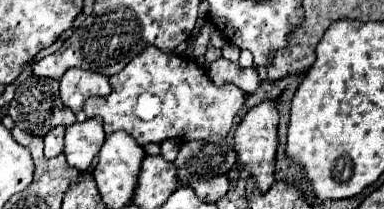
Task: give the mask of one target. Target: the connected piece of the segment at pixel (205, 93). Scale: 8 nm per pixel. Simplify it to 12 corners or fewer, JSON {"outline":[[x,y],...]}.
{"outline":[[147,47],[85,101],[145,147],[225,137],[247,93]]}

